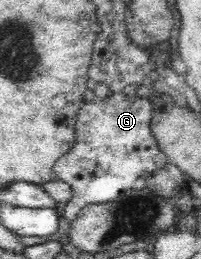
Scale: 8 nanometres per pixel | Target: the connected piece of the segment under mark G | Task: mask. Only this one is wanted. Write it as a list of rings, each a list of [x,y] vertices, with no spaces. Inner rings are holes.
[[[132,92],[111,93],[104,101],[95,99],[92,103],[84,103],[78,111],[78,123],[75,126],[76,140],[71,149],[58,159],[54,165],[55,179],[64,181],[70,186],[72,196],[67,201],[62,217],[68,225],[75,221],[77,214],[85,207],[97,203],[109,203],[124,195],[127,191],[132,191],[140,185],[142,173],[152,174],[158,169],[164,168],[168,164],[167,156],[159,149],[151,128],[152,104],[148,99],[136,99]]]

